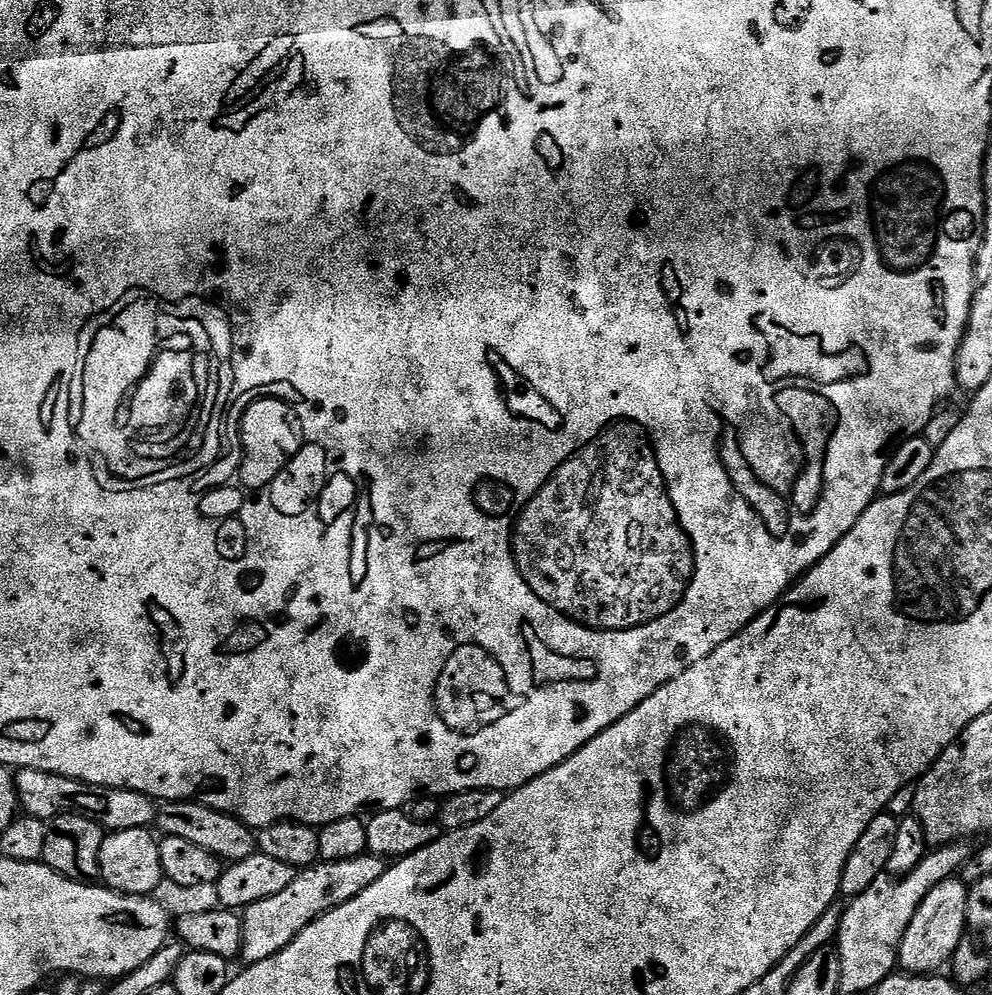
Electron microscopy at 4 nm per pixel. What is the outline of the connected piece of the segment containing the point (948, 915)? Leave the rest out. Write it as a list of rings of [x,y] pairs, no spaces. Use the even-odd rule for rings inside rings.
[[[963,879],[943,880],[918,906],[914,922],[906,930],[900,947],[899,967],[913,976],[926,976],[941,971],[940,967],[951,961],[954,950],[958,950],[960,941],[965,939],[968,928],[968,889]]]

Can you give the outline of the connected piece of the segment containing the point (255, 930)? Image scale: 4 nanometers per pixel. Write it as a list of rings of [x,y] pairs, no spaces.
[[[365,854],[358,858],[350,858],[346,862],[330,862],[325,860],[311,864],[309,868],[301,868],[296,873],[294,882],[282,890],[282,894],[274,894],[274,898],[262,898],[262,902],[254,902],[243,909],[242,946],[239,959],[245,965],[257,964],[274,954],[281,952],[306,926],[310,926],[320,916],[333,912],[338,906],[358,898],[362,890],[374,886],[378,878],[390,867],[383,856]]]

